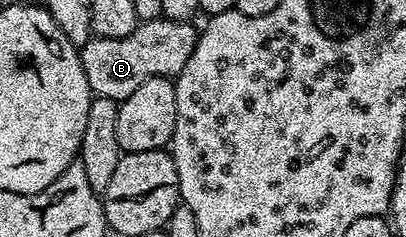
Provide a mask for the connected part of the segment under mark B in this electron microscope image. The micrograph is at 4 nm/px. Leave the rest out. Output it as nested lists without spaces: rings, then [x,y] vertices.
[[[153,19],[142,23],[128,37],[99,39],[91,37],[80,49],[84,77],[88,77],[91,92],[97,97],[108,97],[115,101],[127,99],[148,77],[174,79],[188,65],[192,49],[196,49],[199,28],[190,21]]]

